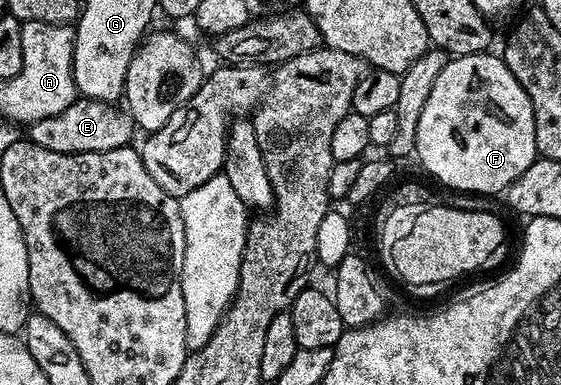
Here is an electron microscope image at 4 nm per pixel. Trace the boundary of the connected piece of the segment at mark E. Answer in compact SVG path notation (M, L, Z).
M76 98L61 115L53 118L41 118L26 129L26 139L37 146L45 146L49 150L57 150L61 154L74 152L108 152L118 148L126 148L132 143L137 125L131 113L122 107L106 100L89 100Z

